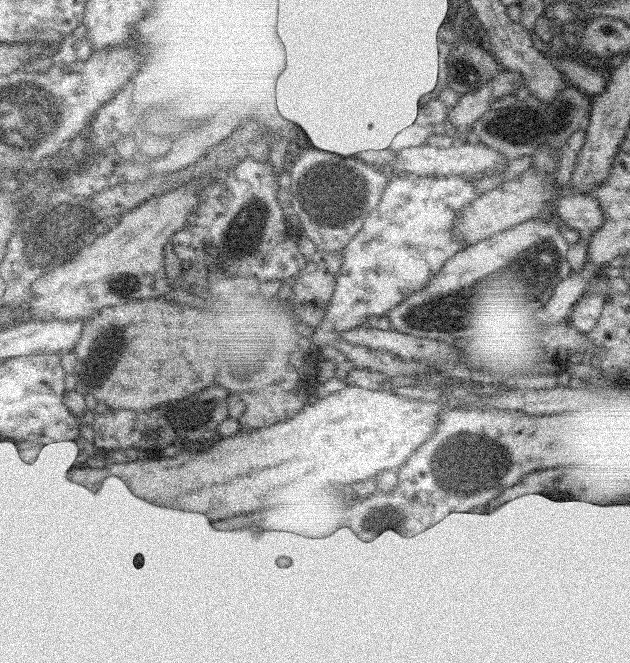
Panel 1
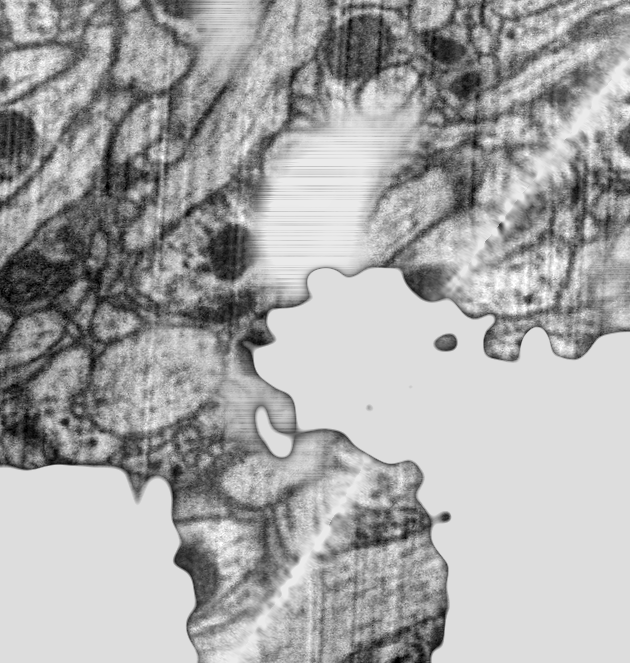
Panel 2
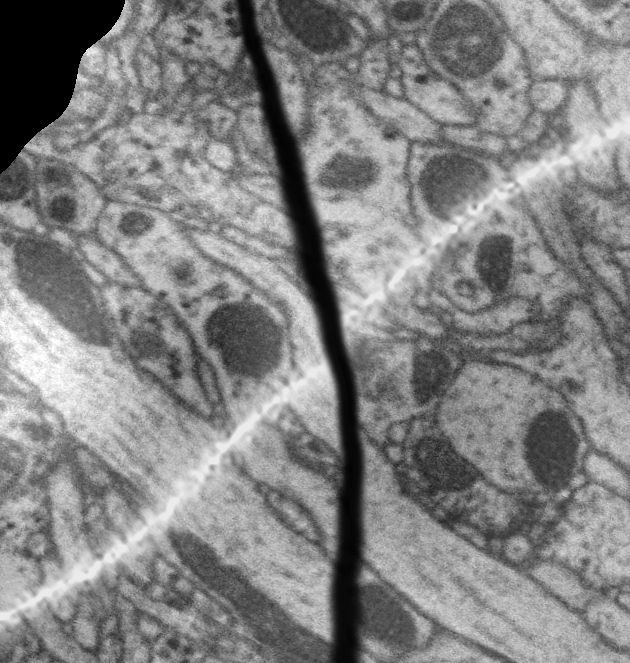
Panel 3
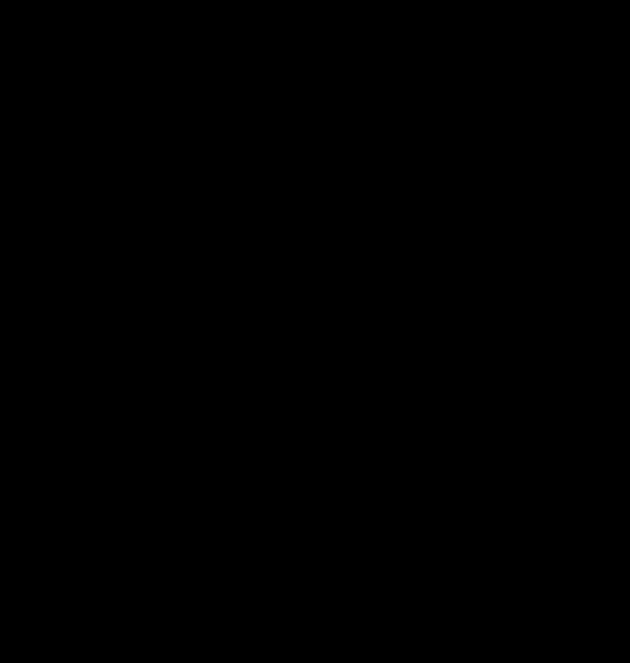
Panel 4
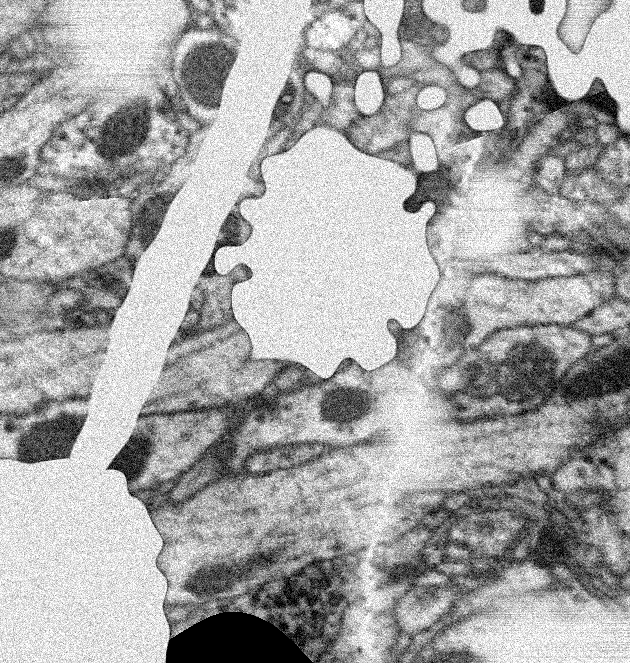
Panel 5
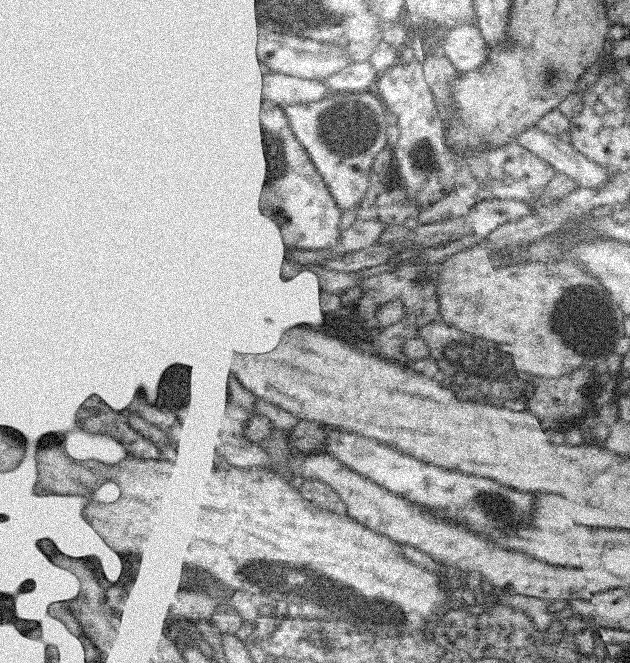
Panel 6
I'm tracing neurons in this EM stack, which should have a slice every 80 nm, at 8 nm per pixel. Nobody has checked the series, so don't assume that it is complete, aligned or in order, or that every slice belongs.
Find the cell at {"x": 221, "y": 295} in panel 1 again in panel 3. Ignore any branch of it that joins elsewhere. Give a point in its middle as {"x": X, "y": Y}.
{"x": 509, "y": 313}

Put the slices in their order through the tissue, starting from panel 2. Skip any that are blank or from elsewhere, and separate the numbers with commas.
2, 5, 1, 3, 6

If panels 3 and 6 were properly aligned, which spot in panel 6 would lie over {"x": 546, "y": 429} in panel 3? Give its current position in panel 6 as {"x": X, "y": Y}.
{"x": 576, "y": 311}

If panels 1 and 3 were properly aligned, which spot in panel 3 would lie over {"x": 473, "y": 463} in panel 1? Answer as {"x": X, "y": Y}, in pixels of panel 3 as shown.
{"x": 244, "y": 336}

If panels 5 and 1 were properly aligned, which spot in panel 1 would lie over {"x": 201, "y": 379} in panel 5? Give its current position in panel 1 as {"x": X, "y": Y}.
{"x": 234, "y": 489}

